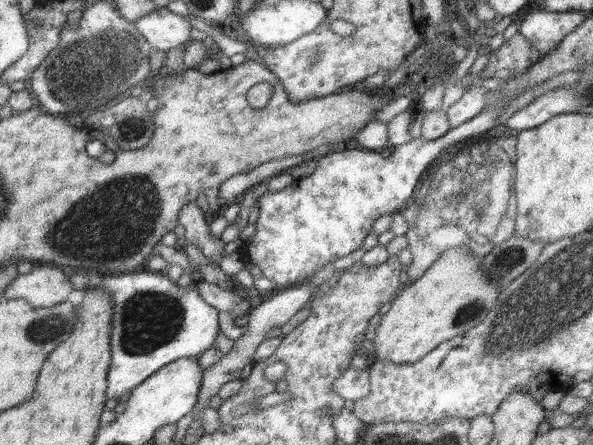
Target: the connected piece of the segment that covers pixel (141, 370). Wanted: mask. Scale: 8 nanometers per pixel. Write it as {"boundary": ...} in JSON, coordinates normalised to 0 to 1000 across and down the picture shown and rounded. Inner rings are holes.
{"boundary":[[[245,604],[219,607],[196,620],[170,618],[160,634],[169,649],[185,663],[189,719],[185,719],[185,818],[179,831],[179,897],[218,888],[229,865],[263,836],[272,822],[300,804],[329,804],[358,778],[368,755],[368,703],[358,685],[347,683],[327,638],[322,645],[300,645],[280,611],[258,611]]]}

